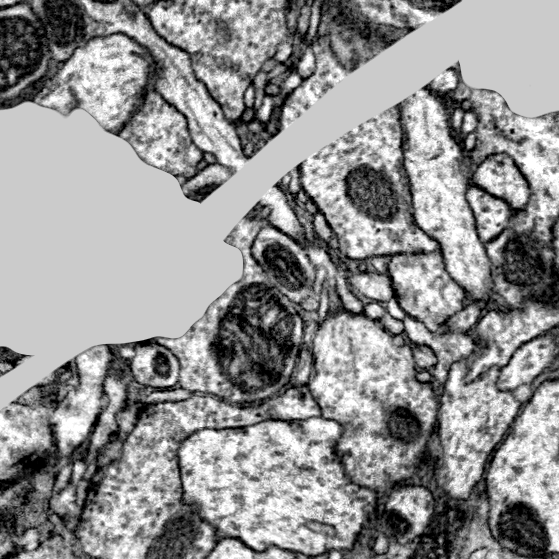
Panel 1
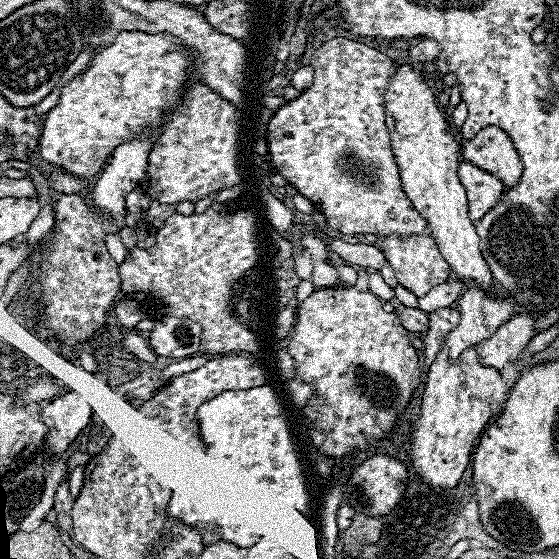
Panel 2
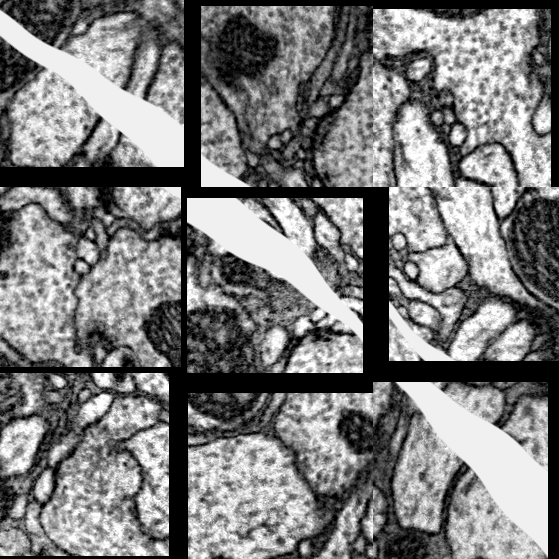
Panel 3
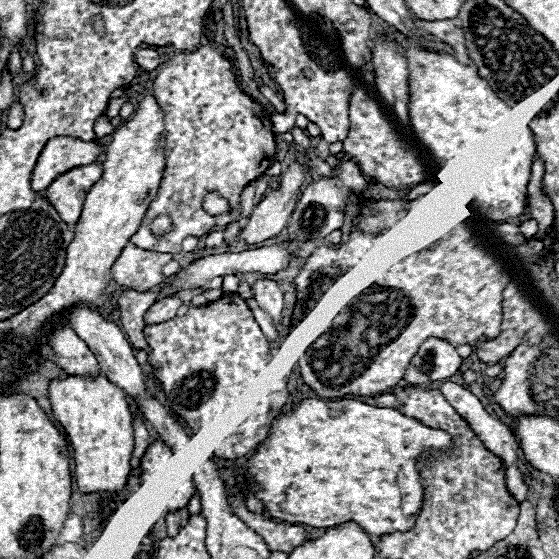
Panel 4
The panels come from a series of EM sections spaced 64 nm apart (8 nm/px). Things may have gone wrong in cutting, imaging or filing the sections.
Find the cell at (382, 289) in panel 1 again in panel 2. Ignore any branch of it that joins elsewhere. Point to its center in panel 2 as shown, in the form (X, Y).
(360, 254)

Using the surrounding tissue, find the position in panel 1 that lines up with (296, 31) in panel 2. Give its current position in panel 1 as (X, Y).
(303, 16)

